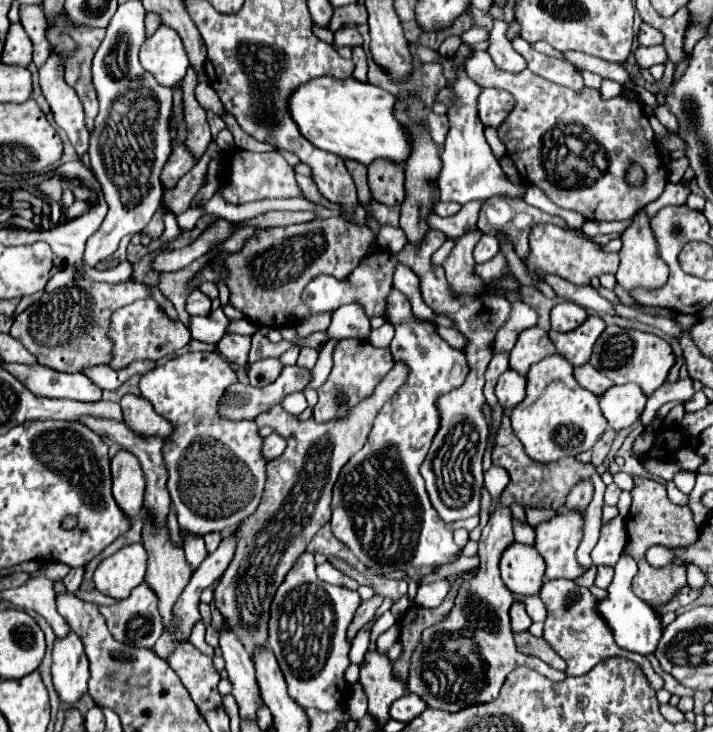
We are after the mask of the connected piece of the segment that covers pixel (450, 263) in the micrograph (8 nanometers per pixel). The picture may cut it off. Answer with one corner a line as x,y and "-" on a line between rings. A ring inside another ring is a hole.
473,229
467,231
465,235
461,235
459,239
455,239
455,247
451,249
449,257
443,263
443,269
447,273
447,281
451,283
451,287
459,293
481,293
481,279
473,279
473,275
469,275
469,271
473,271
473,247
477,245
477,241
481,239
481,231

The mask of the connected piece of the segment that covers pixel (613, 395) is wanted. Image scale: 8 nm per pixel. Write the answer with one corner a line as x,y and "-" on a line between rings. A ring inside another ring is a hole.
635,383
621,385
621,387
615,385
605,395
599,397
601,411
607,423
615,431
631,427
641,417
645,409
645,401
647,401
647,395

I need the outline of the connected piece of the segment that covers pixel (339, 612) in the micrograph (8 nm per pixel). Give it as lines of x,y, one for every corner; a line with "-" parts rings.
307,551
295,561
293,569
277,589
269,619
269,647
285,675
289,695
301,703
301,707
333,711
333,707
339,707
341,701
347,699
349,683
343,675
351,663
351,643
345,633
359,605
361,599
357,591
317,579
315,559

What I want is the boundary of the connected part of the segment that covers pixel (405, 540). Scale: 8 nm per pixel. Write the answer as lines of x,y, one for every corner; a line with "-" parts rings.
395,287
391,289
387,297
385,319
395,327
395,337
391,341
391,355
397,363
403,363
409,367
409,377
405,385
399,387
399,391
379,411
365,447
359,453
355,453
353,459
349,459
349,463
341,469
339,479
333,487
331,531
371,571
377,571
377,573
395,571
395,569
407,571
411,567
437,569
441,565
453,563
459,557
459,547
453,541
453,531
441,521
441,517
429,503
429,495
425,491
425,483
419,473
419,467
425,461
433,435
437,433
437,427
439,427
439,415
437,415
435,401
439,395
449,393
451,389
459,387
465,381
469,367
467,367
463,351
453,349
449,343
445,343
437,335
435,325
431,321
417,319
413,315
409,299

